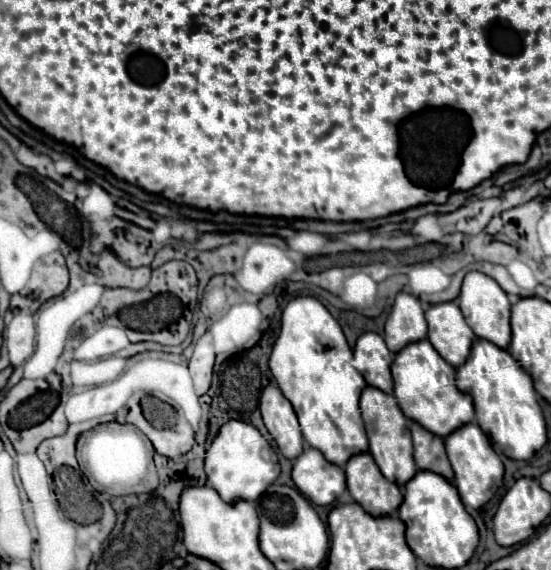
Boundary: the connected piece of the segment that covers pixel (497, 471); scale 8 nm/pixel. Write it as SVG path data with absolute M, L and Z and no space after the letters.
M471 422L471 424L461 426L453 434L449 434L445 438L445 448L447 448L449 462L453 466L453 472L455 472L453 484L463 504L467 508L481 508L483 504L487 504L495 496L499 486L503 484L503 474L505 474L503 462L497 456L497 452L493 450L489 438L481 432L481 428L475 422Z

